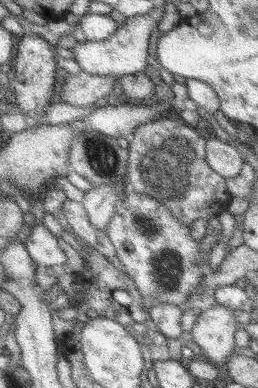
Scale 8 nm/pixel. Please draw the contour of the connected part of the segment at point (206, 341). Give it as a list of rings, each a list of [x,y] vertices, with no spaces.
[[[216,303],[214,307],[204,309],[195,321],[191,334],[198,344],[201,360],[210,361],[224,368],[229,357],[234,353],[234,332],[238,321],[232,309]]]

